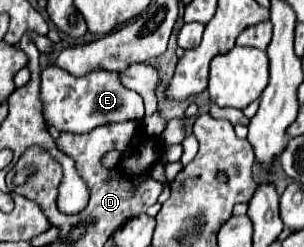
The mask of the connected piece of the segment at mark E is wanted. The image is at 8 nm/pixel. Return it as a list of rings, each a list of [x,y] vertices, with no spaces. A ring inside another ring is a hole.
[[[48,62],[42,68],[38,98],[42,102],[42,116],[44,116],[46,128],[54,126],[58,132],[86,134],[104,124],[142,122],[144,118],[142,96],[126,88],[118,72],[110,72],[104,68],[92,70],[84,76],[72,76],[70,72],[64,72],[54,62]]]

